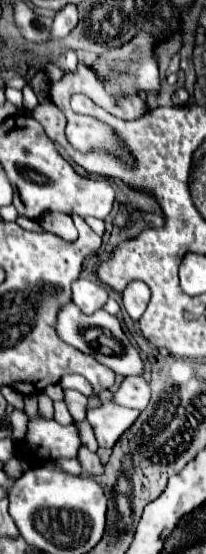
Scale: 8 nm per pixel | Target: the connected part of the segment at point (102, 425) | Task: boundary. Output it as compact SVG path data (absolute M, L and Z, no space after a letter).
M111 398L105 402L101 400L101 406L91 408L87 412L87 422L93 426L97 442L101 448L111 448L119 436L133 426L133 422L139 418L139 410L117 406Z

